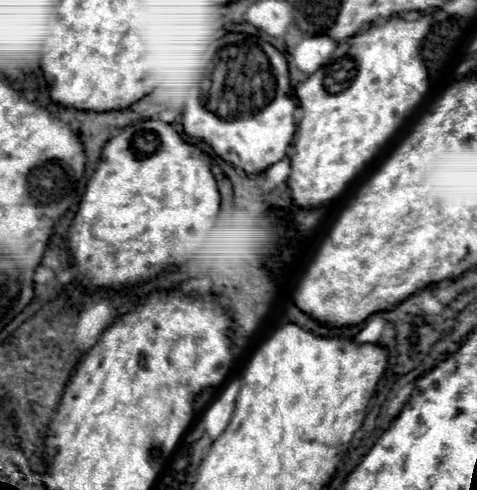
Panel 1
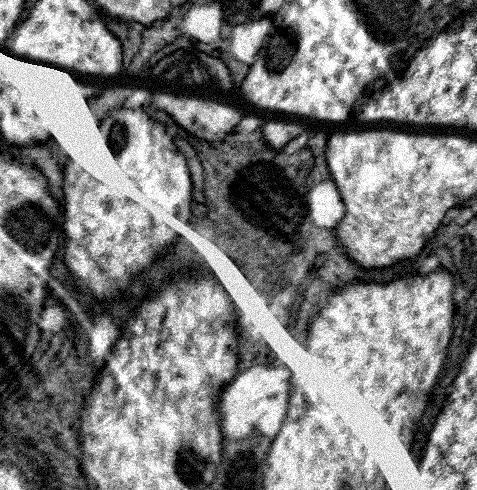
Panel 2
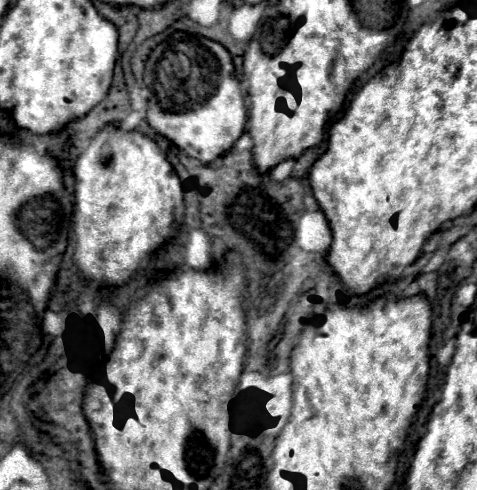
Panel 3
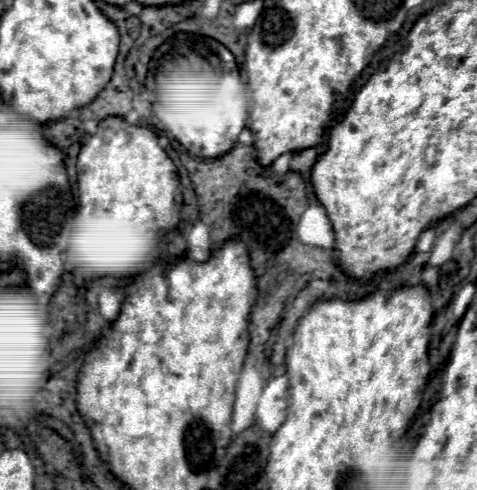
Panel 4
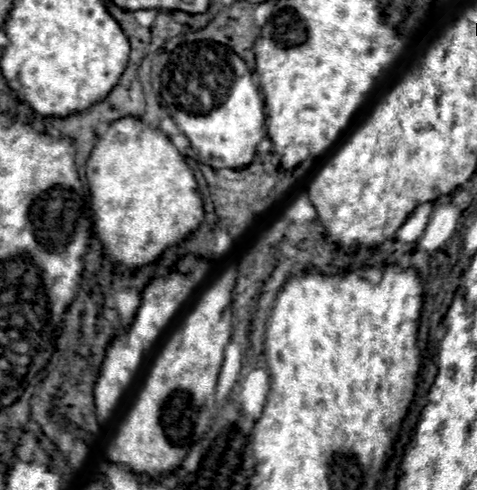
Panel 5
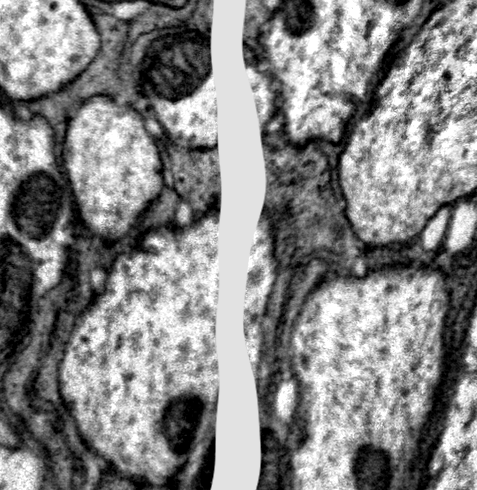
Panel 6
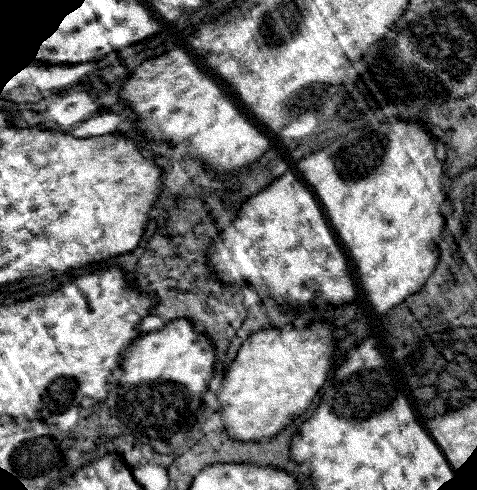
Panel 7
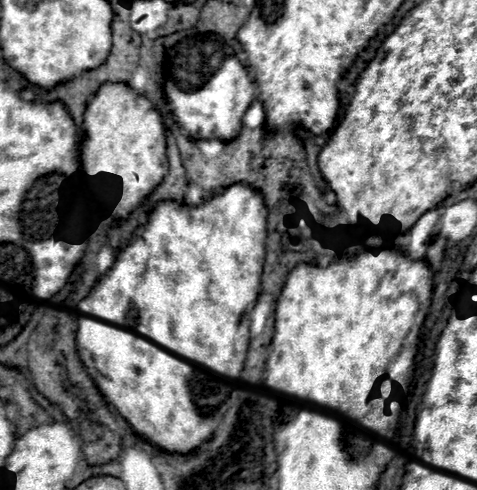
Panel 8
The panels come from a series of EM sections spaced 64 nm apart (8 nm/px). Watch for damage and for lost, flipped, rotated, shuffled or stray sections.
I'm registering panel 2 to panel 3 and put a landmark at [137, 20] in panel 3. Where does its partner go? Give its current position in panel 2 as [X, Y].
[141, 34]

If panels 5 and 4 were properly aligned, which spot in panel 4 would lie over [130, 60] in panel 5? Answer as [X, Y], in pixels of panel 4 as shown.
[120, 52]

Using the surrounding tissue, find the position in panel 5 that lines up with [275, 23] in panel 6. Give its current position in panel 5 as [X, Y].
[264, 31]

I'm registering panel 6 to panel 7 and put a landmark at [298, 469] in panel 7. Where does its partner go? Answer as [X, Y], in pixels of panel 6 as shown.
[27, 100]

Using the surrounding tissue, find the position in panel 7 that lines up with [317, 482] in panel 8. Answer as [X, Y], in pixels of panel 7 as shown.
[339, 20]

